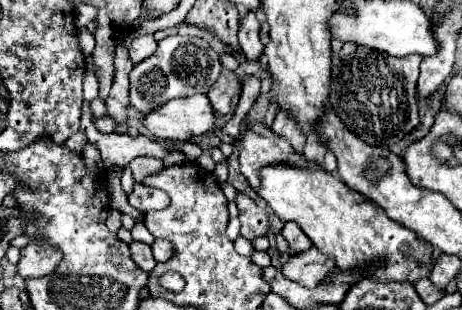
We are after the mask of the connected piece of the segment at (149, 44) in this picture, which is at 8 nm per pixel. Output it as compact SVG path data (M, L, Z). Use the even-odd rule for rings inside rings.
M138 37L130 45L130 57L134 63L140 63L142 59L150 57L156 51L156 39L154 37Z

